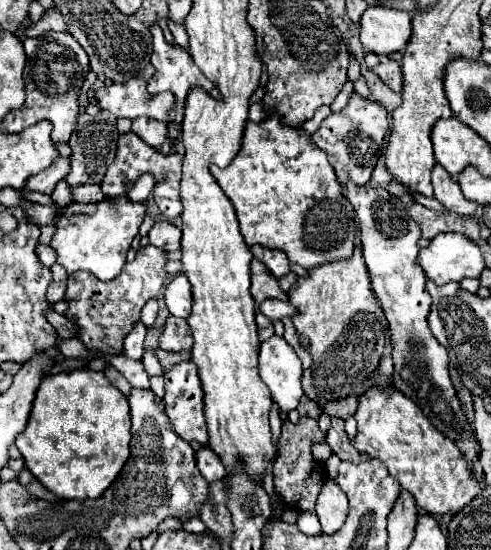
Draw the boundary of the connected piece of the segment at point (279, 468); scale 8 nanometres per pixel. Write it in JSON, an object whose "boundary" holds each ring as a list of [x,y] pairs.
{"boundary":[[[300,418],[298,424],[286,422],[282,426],[280,456],[274,464],[274,488],[284,498],[284,502],[292,504],[292,508],[296,510],[314,510],[316,498],[322,490],[322,484],[326,482],[326,476],[312,456],[312,444],[322,438],[324,434],[318,430],[318,422],[314,418]]]}

